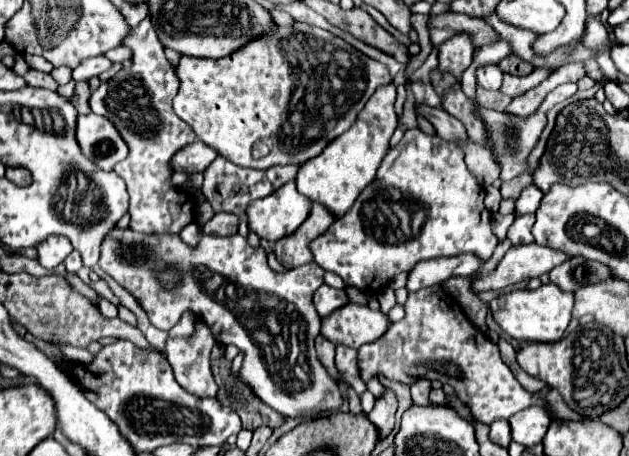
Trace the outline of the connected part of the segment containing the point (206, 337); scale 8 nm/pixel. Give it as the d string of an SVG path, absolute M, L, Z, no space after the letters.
M203 322L195 324L195 334L191 338L167 338L165 354L173 368L175 380L191 394L201 398L217 396L219 386L213 380L209 356L215 346L215 338Z

